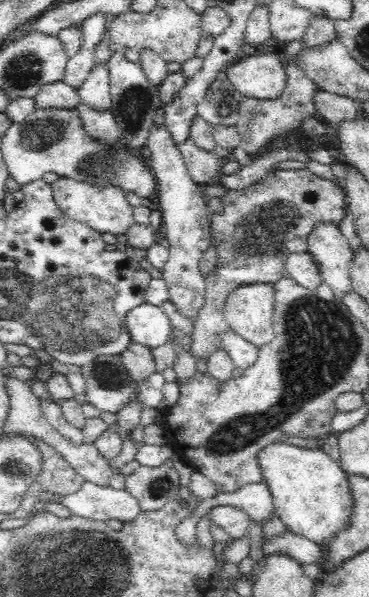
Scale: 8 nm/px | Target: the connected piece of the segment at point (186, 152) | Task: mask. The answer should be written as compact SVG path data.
M188 137L177 148L194 183L199 187L215 183L220 175L219 169L223 163L223 160L216 152L208 153L198 149L191 137Z

